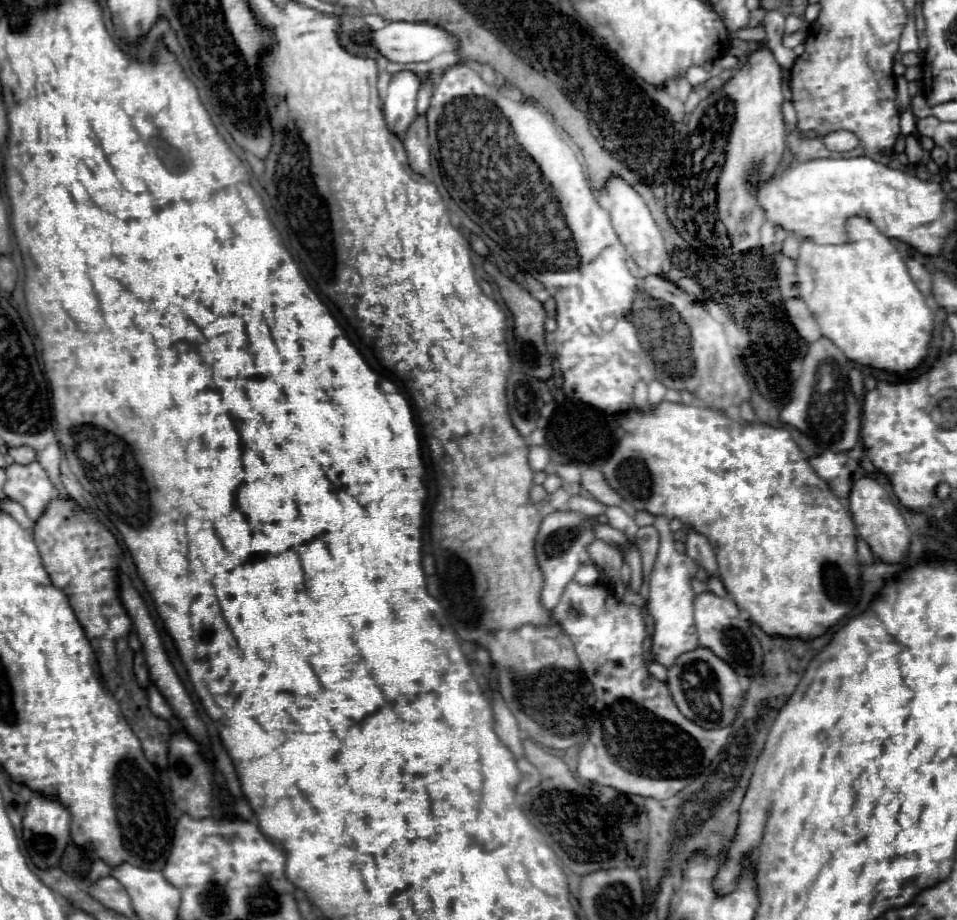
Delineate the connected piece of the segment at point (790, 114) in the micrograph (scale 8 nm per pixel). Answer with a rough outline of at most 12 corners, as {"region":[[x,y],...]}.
{"region":[[790,101],[784,103],[786,127],[798,129],[796,111]]}

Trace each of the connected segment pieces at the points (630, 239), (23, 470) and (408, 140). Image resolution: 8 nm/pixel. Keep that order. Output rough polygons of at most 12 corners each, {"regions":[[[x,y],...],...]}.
{"regions":[[[624,179],[598,191],[632,259],[660,275],[668,259],[662,231]],[[38,461],[6,467],[6,497],[32,521],[58,495]],[[416,115],[402,137],[408,163],[428,173],[426,115]]]}

